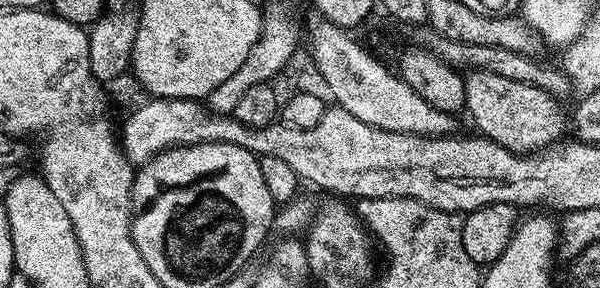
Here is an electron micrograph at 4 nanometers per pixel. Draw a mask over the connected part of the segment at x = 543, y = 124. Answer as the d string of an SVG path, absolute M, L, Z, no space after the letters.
M484 68L470 69L464 75L465 79L465 110L473 117L484 137L490 138L495 144L507 148L516 154L527 154L552 146L562 137L561 129L566 129L567 118L561 115L562 103L552 98L547 92L535 88L531 84L523 84L519 80L507 80L507 76L495 76L495 72L487 72Z

